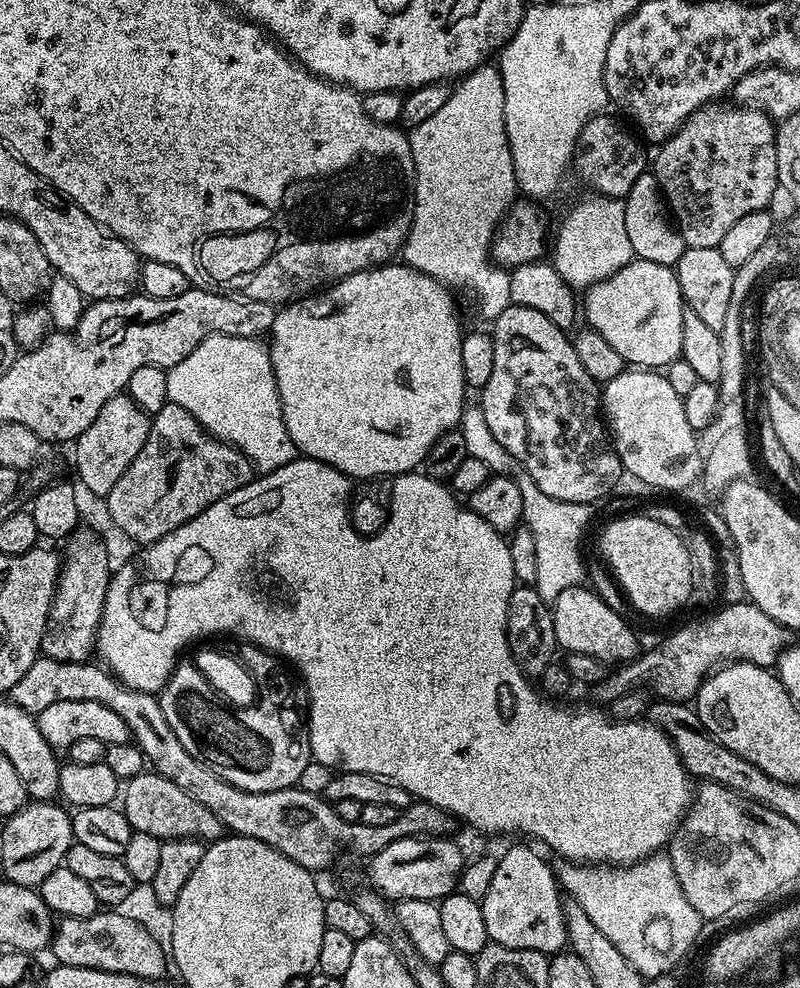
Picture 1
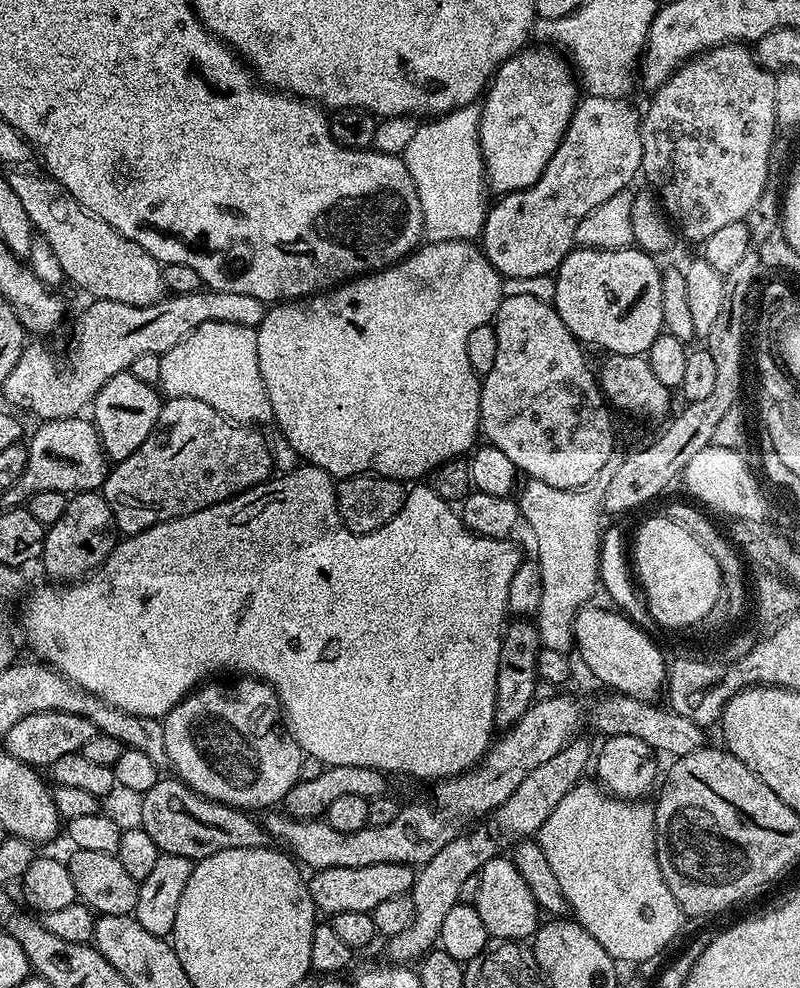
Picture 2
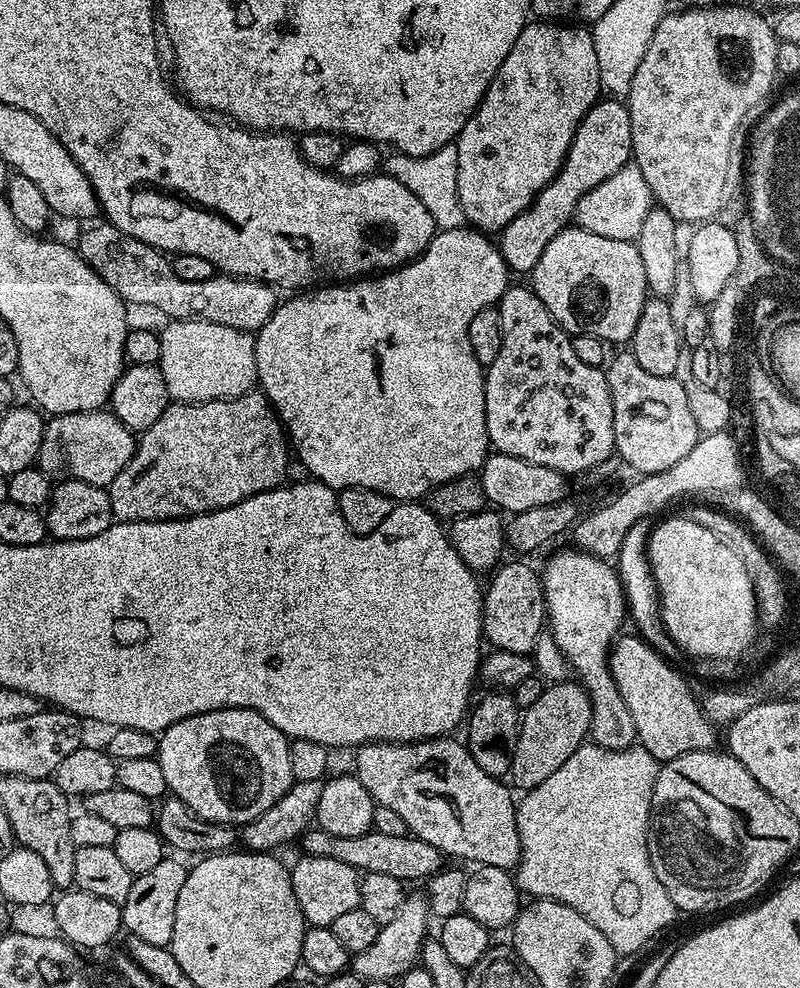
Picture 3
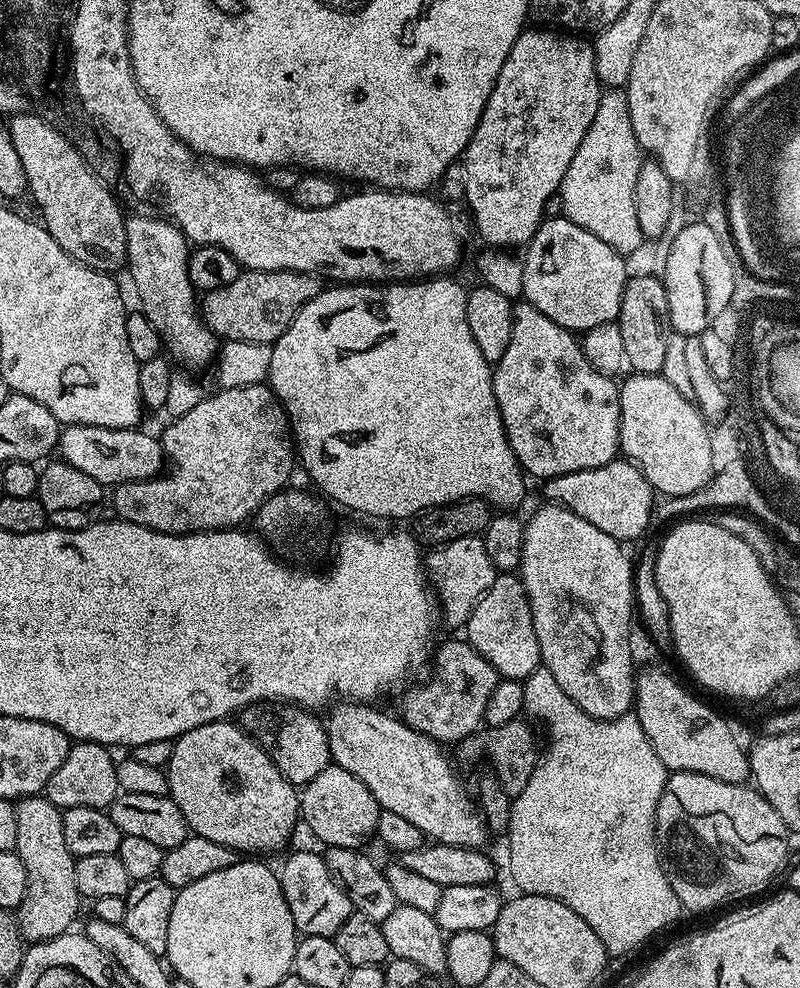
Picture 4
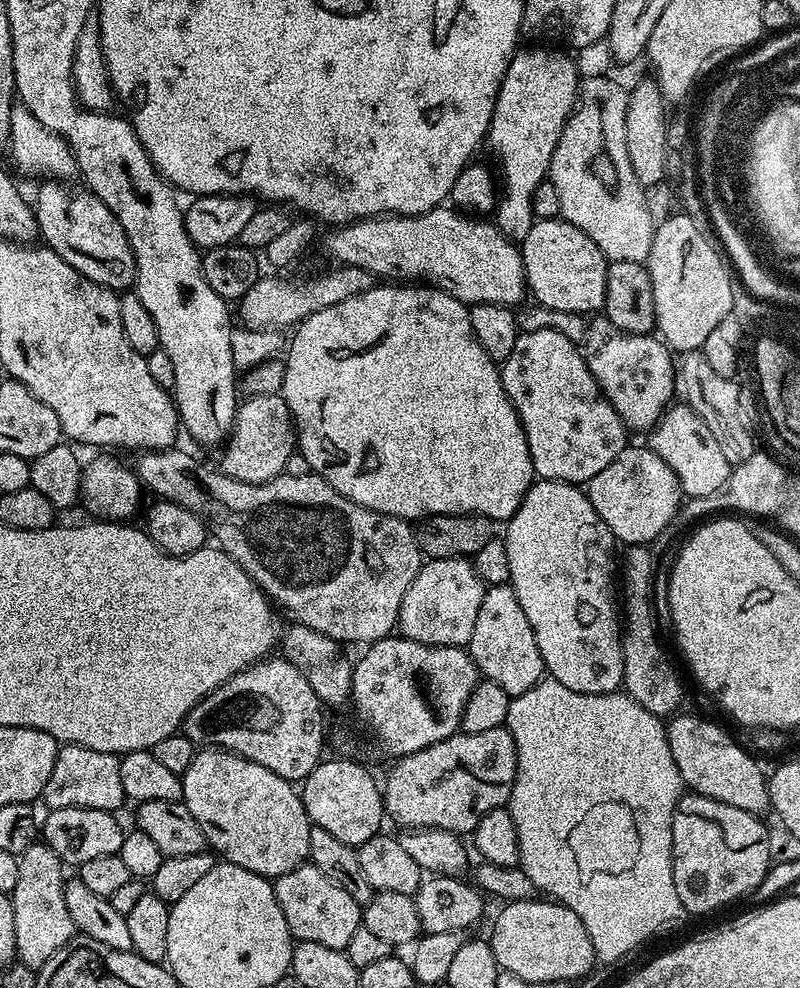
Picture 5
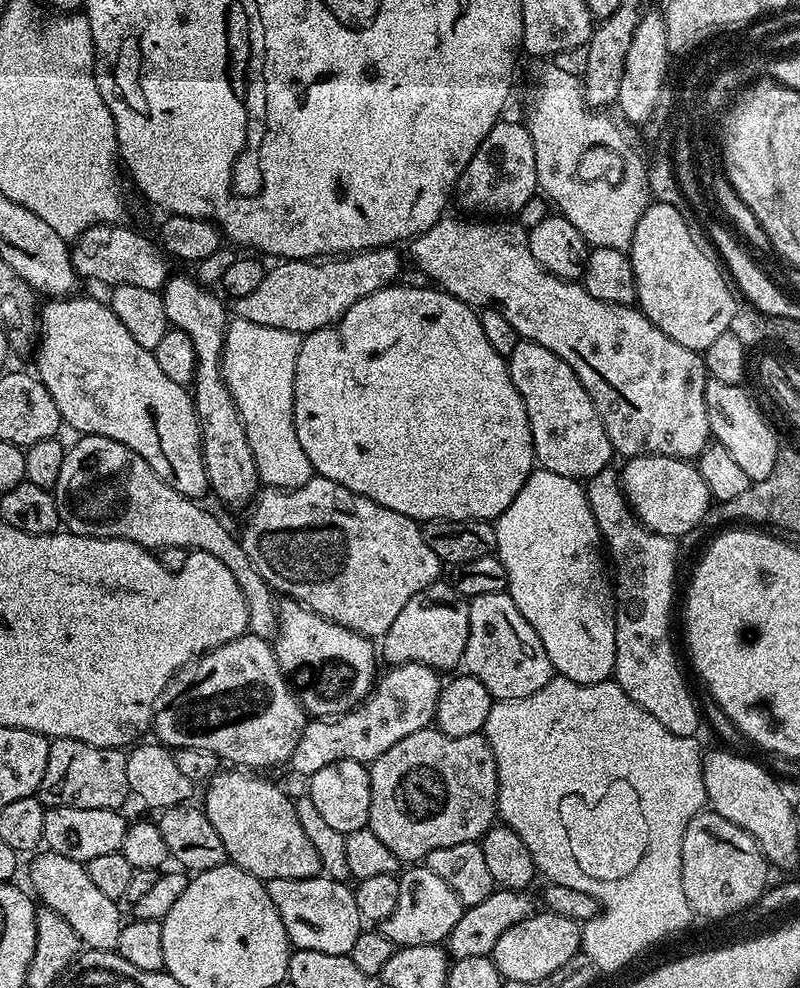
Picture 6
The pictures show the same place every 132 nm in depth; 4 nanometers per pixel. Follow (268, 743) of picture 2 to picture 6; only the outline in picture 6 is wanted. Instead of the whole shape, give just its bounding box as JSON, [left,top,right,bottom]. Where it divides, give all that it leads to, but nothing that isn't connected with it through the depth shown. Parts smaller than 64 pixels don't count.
[202,770,322,882]

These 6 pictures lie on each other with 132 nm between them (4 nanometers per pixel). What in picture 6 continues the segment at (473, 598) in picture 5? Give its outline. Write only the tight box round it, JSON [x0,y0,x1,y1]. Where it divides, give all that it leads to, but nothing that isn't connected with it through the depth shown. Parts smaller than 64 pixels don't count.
[382,582,470,670]

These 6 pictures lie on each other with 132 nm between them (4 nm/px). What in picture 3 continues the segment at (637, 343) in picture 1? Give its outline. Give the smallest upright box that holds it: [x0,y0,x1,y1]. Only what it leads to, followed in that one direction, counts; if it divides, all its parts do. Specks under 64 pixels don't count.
[530,226,650,346]

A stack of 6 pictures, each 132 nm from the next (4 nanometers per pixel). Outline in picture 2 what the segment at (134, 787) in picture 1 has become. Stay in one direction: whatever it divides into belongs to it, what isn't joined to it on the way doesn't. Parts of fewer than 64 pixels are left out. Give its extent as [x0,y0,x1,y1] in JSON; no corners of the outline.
[141,776,273,861]

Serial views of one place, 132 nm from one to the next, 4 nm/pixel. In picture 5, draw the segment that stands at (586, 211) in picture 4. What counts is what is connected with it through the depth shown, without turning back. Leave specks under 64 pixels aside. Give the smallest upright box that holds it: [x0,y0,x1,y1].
[546,76,656,264]

